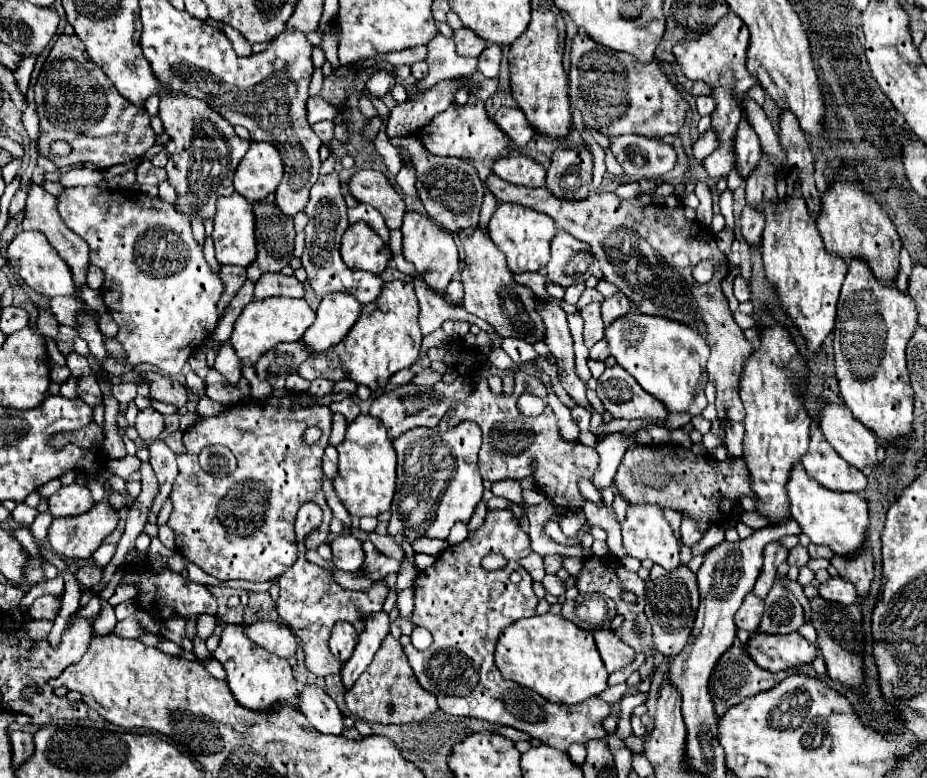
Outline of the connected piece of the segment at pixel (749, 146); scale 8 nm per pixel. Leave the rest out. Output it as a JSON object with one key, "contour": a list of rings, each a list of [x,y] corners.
{"contour":[[[743,115],[737,135],[735,135],[735,151],[737,151],[737,167],[747,177],[753,167],[759,163],[761,157],[761,147],[759,147],[759,137],[755,135],[755,129],[749,125],[747,115]]]}

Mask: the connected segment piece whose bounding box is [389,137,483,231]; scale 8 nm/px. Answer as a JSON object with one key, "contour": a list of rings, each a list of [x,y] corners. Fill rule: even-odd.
{"contour":[[[395,137],[389,141],[395,149],[399,147],[399,143],[403,143],[403,147],[407,147],[407,155],[411,155],[411,163],[415,163],[419,199],[433,221],[437,221],[447,231],[477,227],[481,203],[483,203],[483,185],[477,175],[477,169],[471,163],[467,163],[463,159],[435,157],[415,137]]]}

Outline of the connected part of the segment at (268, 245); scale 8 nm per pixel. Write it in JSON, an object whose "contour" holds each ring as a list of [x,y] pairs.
{"contour":[[[275,201],[253,203],[255,213],[255,239],[257,239],[257,257],[255,263],[247,267],[247,279],[253,283],[265,271],[281,271],[289,265],[293,257],[293,241],[295,241],[295,227],[293,217],[283,219],[279,211],[275,211]]]}

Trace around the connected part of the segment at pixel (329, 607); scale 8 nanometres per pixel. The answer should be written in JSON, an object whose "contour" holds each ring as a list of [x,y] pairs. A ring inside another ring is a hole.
{"contour":[[[305,503],[299,513],[297,513],[297,521],[295,521],[295,533],[297,533],[297,547],[299,547],[299,559],[279,577],[279,585],[281,585],[281,593],[279,593],[279,599],[277,599],[277,613],[283,617],[283,621],[295,631],[295,635],[301,639],[301,649],[305,651],[305,667],[315,673],[317,677],[329,677],[329,675],[339,675],[339,671],[343,669],[343,663],[339,663],[339,659],[335,659],[335,655],[331,655],[329,651],[329,635],[327,635],[327,628],[333,628],[337,621],[347,621],[353,624],[357,620],[362,620],[367,617],[363,617],[361,613],[375,613],[375,611],[381,611],[383,609],[383,603],[385,603],[385,597],[389,593],[389,587],[383,583],[377,583],[375,587],[371,587],[369,591],[349,591],[349,589],[343,589],[331,573],[327,573],[325,569],[313,565],[307,561],[307,549],[305,549],[305,537],[313,531],[319,529],[319,523],[323,521],[323,511],[317,503]]]}

